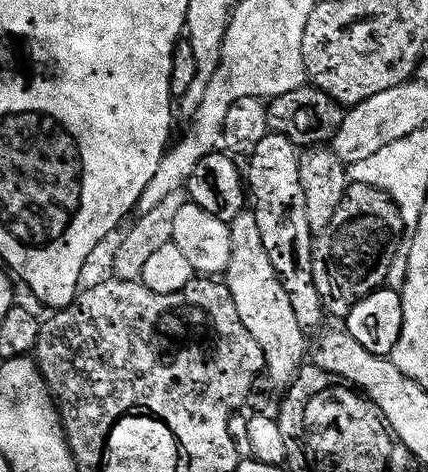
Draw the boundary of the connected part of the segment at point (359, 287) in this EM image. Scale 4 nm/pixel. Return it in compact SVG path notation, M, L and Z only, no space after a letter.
M356 182L346 189L340 208L336 208L336 216L332 216L332 224L328 224L328 228L324 228L324 232L314 239L314 283L327 315L334 317L335 314L338 320L345 320L360 300L387 285L386 277L398 258L402 234L406 233L407 228L397 204L380 188Z

